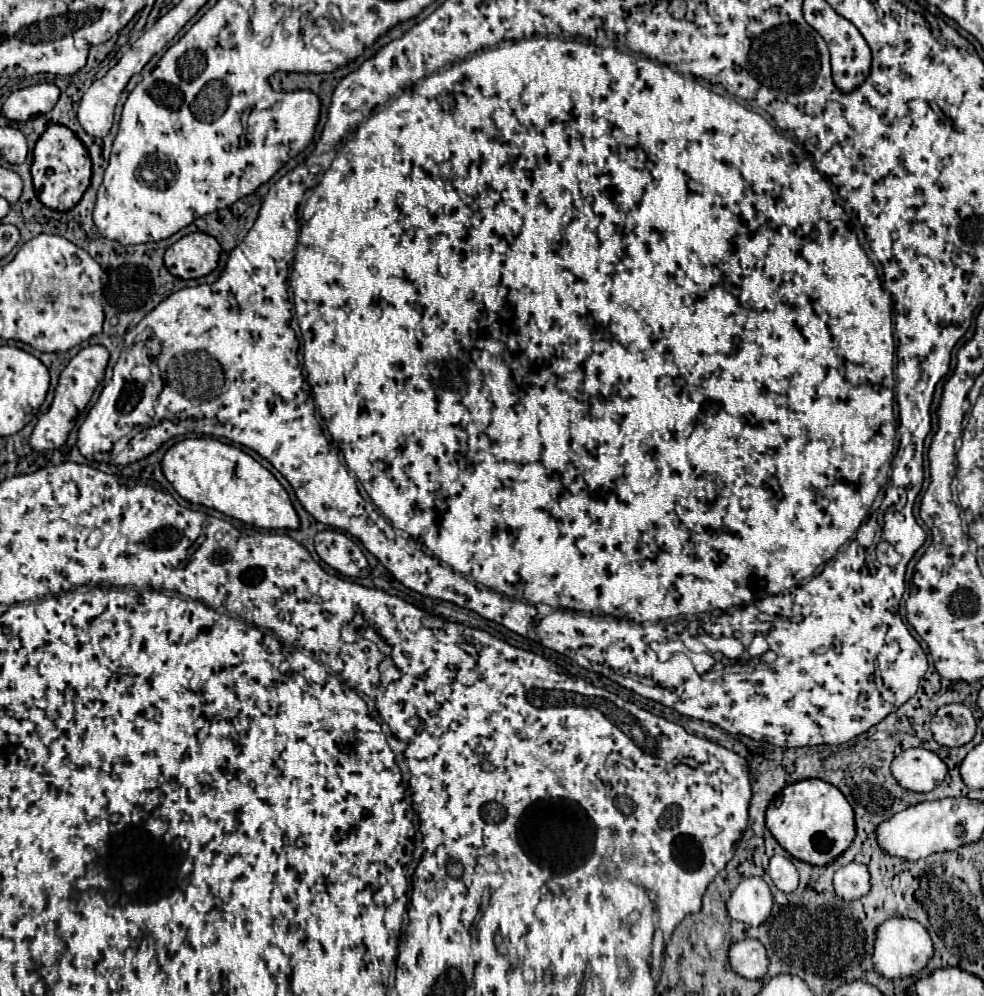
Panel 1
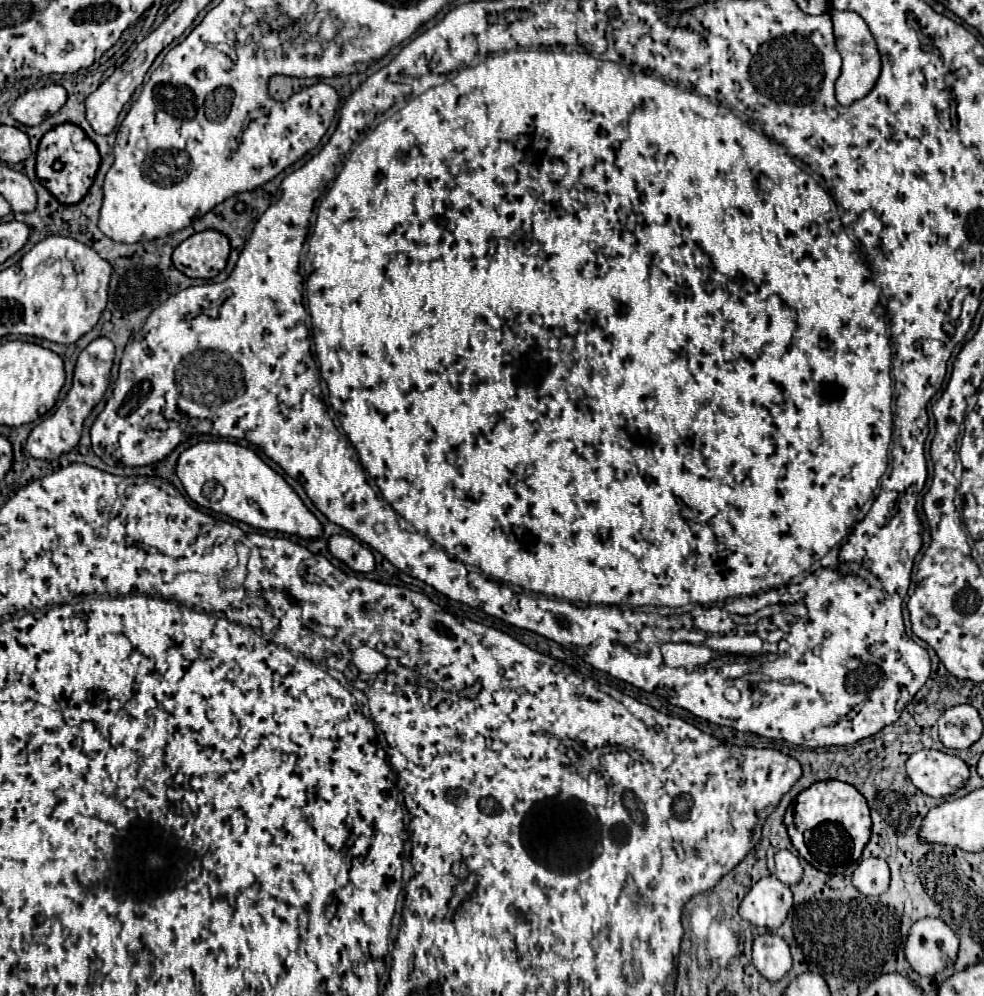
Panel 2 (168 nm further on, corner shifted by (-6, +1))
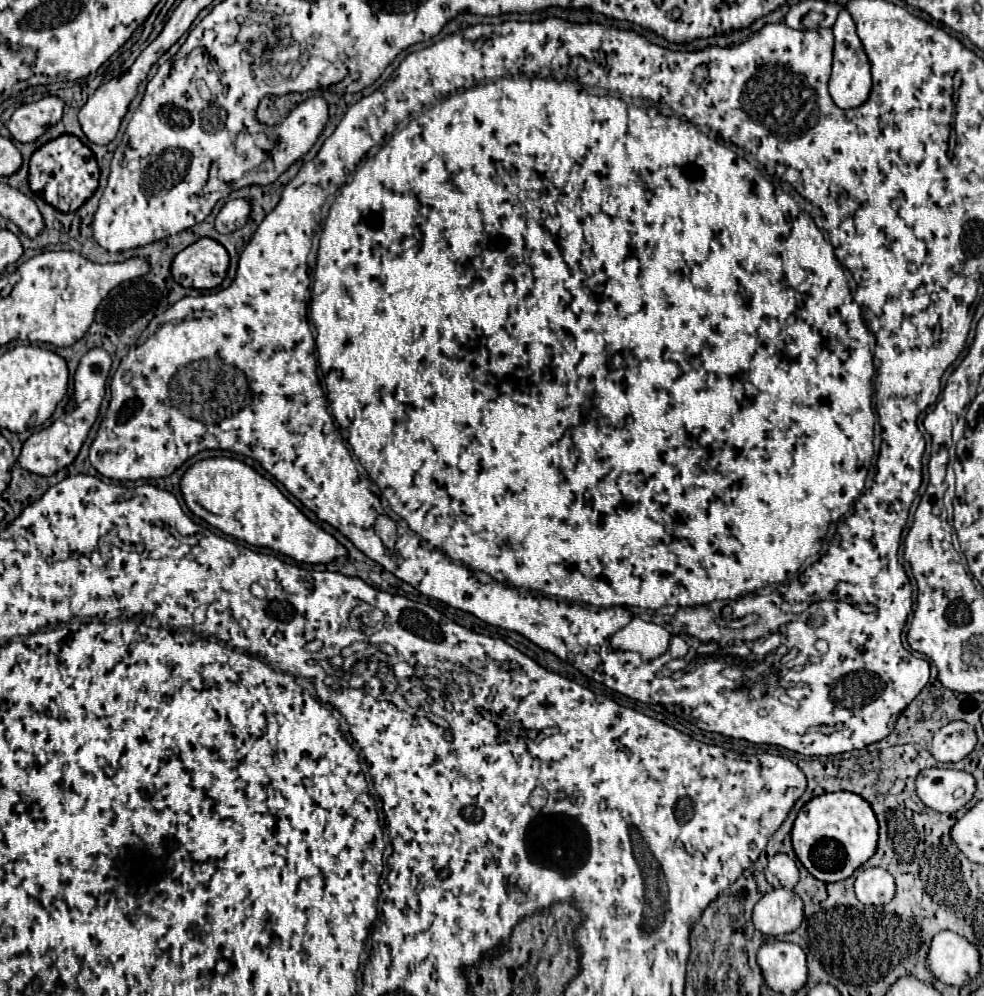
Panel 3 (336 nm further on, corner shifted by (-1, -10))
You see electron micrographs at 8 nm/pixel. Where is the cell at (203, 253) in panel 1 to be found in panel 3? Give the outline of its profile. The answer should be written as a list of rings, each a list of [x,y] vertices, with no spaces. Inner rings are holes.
[[[200,238],[176,254],[172,262],[172,276],[184,288],[210,290],[224,280],[228,264],[228,252],[220,242]]]

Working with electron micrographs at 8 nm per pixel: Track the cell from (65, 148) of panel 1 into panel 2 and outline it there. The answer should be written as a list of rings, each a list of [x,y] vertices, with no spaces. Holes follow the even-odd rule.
[[[61,123],[53,127],[39,143],[37,149],[37,177],[49,189],[49,193],[63,205],[79,203],[91,189],[93,177],[99,169],[99,153],[95,143],[73,123]],[[53,161],[63,161],[61,171],[53,171]]]

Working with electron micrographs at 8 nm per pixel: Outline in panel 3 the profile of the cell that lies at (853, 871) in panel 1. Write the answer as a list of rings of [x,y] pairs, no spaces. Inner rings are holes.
[[[868,868],[856,876],[856,898],[862,904],[884,906],[896,894],[894,878],[884,868]]]

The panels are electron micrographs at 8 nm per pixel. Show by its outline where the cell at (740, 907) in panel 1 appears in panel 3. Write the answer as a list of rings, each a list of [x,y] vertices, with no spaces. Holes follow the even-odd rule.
[[[776,888],[758,900],[752,920],[766,936],[790,934],[798,930],[804,920],[804,902],[796,892]]]

